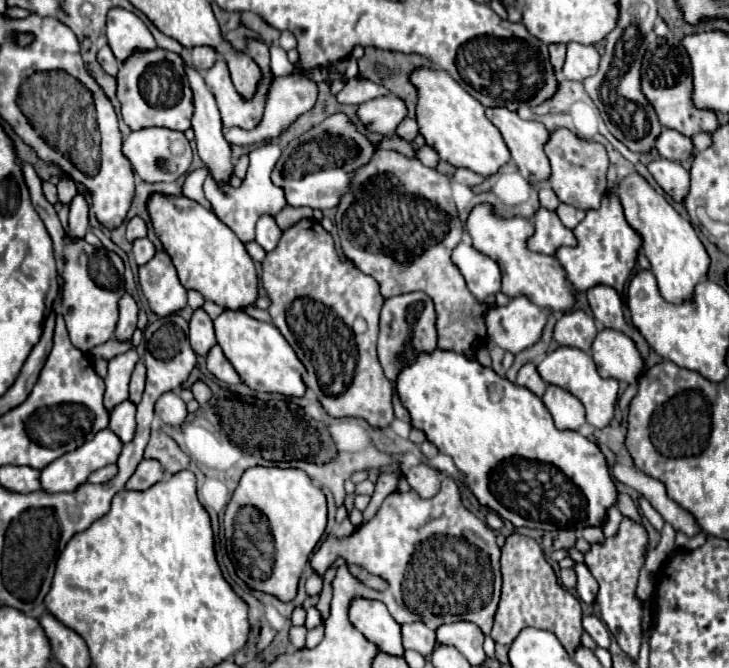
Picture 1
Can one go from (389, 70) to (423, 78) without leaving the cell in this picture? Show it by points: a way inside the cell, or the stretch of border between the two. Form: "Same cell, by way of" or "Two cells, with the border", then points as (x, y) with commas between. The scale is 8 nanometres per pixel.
Two cells, with the border (417, 104), (418, 92), (415, 85), (411, 82), (411, 74), (419, 68), (437, 68)

